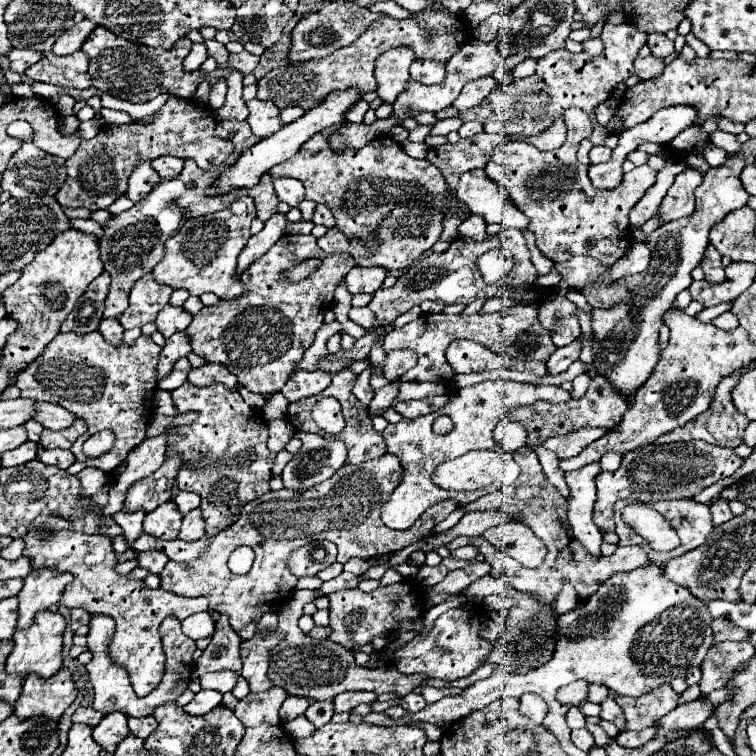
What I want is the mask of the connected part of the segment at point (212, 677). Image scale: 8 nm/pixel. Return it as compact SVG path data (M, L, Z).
M220 671L220 673L202 675L200 683L202 683L202 689L216 689L220 693L228 693L236 685L236 677L238 675L232 671Z

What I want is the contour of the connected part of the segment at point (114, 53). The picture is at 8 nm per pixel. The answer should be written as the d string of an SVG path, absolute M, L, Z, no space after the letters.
M96 27L88 41L84 43L82 51L90 57L90 75L92 85L100 91L108 91L118 99L126 99L130 103L146 103L154 99L160 93L172 93L180 99L192 99L196 93L196 87L206 79L206 73L200 69L186 71L182 61L188 55L192 43L184 37L178 39L172 49L162 47L146 47L132 41L122 39L120 35L114 35L106 27Z

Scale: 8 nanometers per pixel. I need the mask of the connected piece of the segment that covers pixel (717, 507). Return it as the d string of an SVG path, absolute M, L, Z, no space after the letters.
M714 501L712 505L710 505L710 509L712 509L712 523L714 525L722 525L722 523L726 523L726 521L730 521L734 515L732 515L732 511L730 511L730 507L728 507L728 503L724 503L724 501Z

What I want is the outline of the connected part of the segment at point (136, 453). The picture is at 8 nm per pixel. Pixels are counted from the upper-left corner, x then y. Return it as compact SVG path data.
M162 433L158 437L144 439L138 447L134 447L128 453L126 471L110 487L110 499L108 499L108 505L104 507L104 515L110 515L122 509L126 489L134 485L136 481L152 475L164 463L164 451L166 451L166 443L164 443L164 433Z

